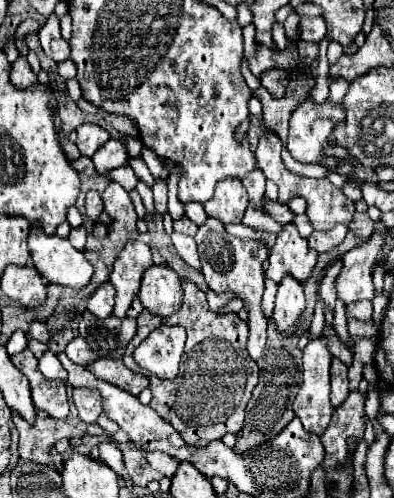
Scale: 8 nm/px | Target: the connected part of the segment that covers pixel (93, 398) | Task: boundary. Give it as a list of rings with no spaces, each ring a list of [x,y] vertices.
[[[74,388],[72,398],[74,398],[74,406],[76,406],[80,418],[86,424],[94,424],[96,418],[102,414],[102,396],[98,394],[98,390]]]

